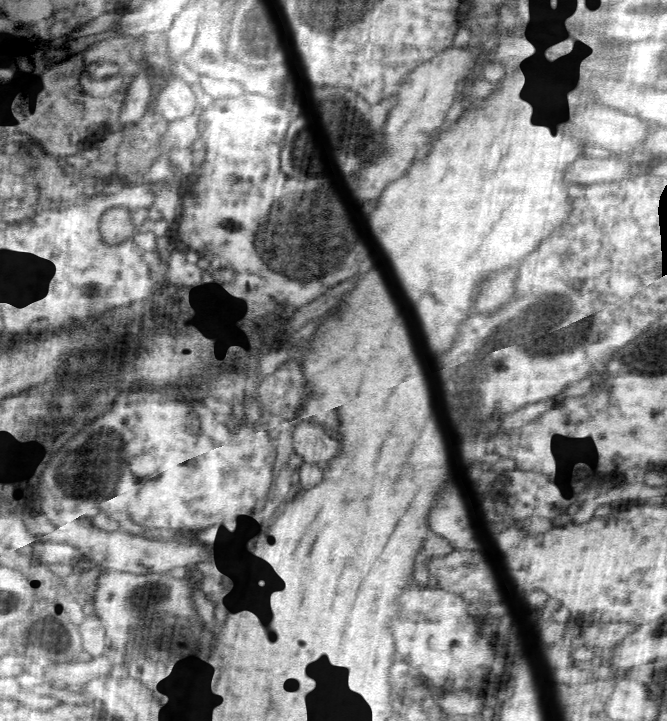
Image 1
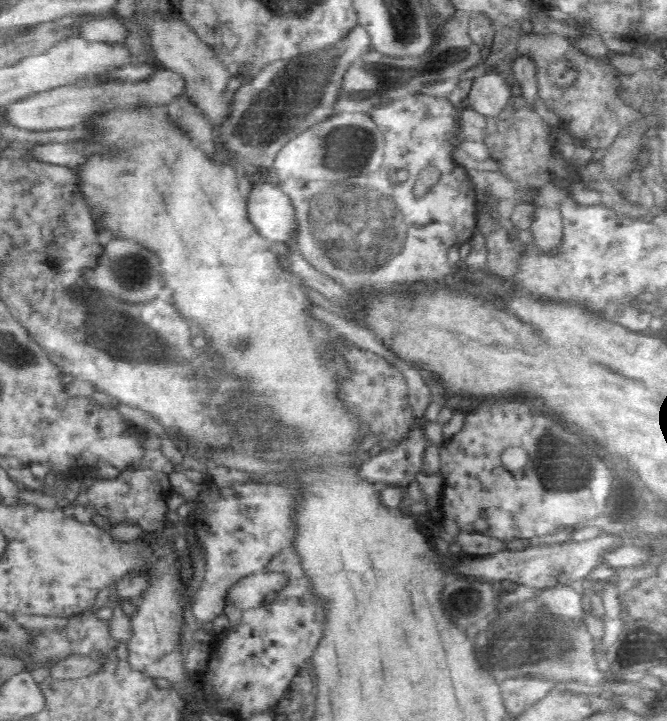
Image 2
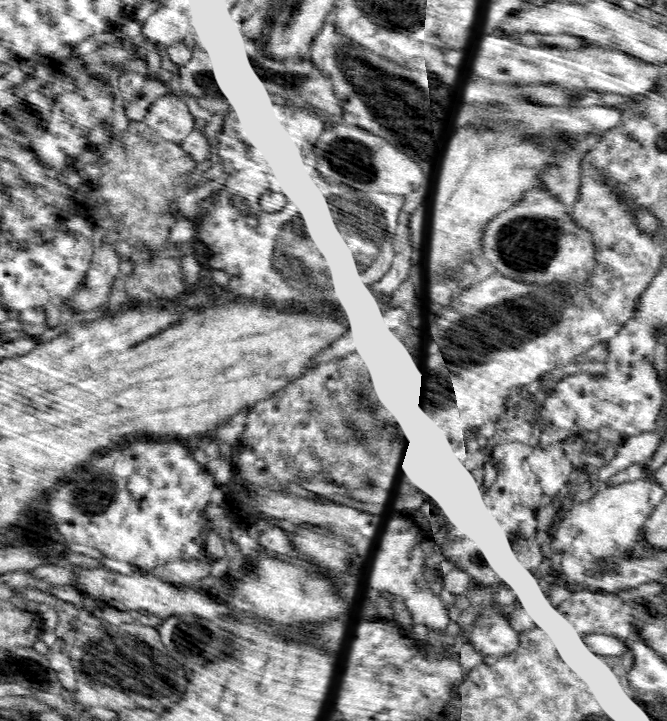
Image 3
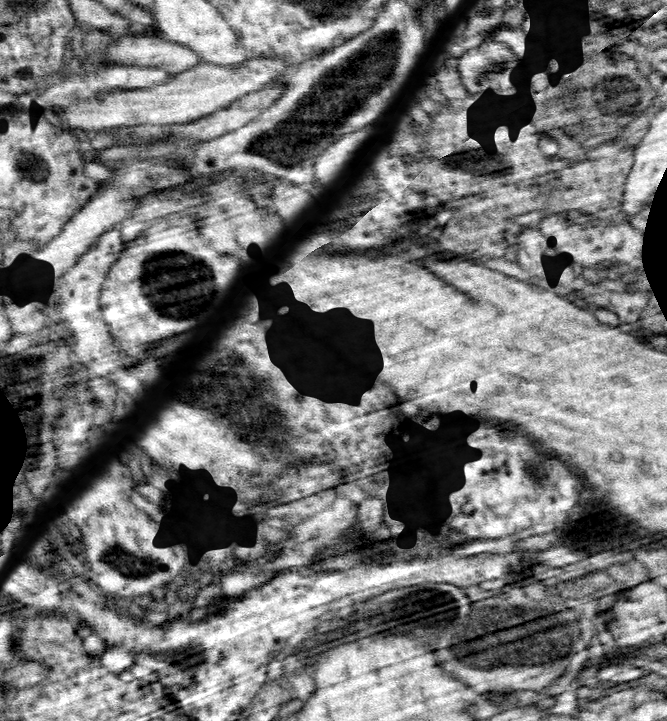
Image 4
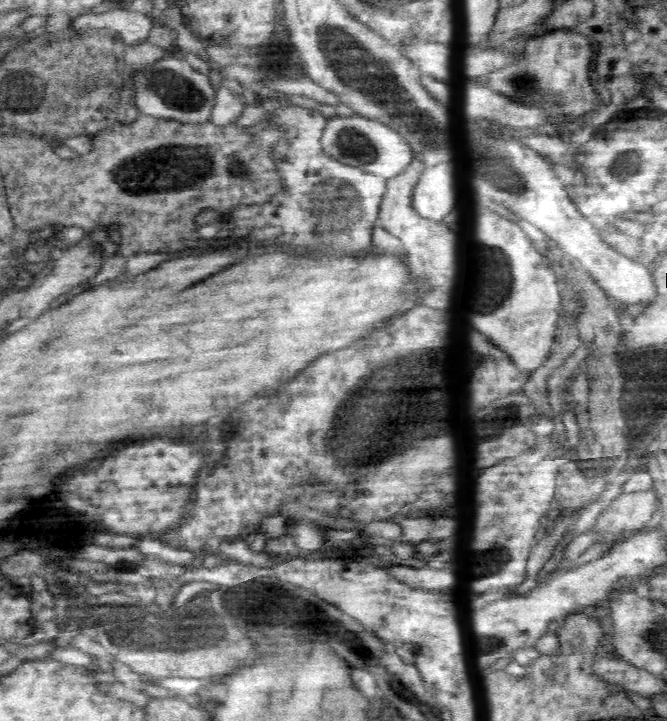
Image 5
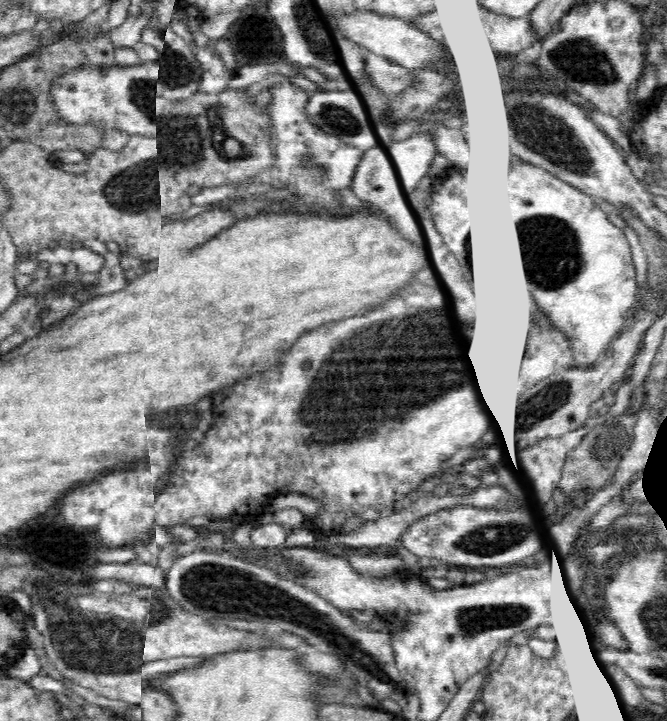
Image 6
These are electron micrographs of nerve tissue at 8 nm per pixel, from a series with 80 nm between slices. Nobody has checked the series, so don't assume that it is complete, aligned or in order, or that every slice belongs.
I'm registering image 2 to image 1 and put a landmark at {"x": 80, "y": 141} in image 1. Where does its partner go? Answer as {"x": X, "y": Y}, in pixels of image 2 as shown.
{"x": 578, "y": 137}

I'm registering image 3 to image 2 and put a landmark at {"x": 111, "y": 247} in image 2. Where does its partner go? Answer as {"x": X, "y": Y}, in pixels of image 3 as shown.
{"x": 552, "y": 218}

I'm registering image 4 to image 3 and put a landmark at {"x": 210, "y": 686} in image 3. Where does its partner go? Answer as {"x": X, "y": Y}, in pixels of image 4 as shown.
{"x": 418, "y": 651}

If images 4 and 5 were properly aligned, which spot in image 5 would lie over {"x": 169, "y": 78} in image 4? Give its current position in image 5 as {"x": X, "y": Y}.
{"x": 483, "y": 82}

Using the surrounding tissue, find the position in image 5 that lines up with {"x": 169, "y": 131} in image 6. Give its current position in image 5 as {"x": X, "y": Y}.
{"x": 181, "y": 158}

